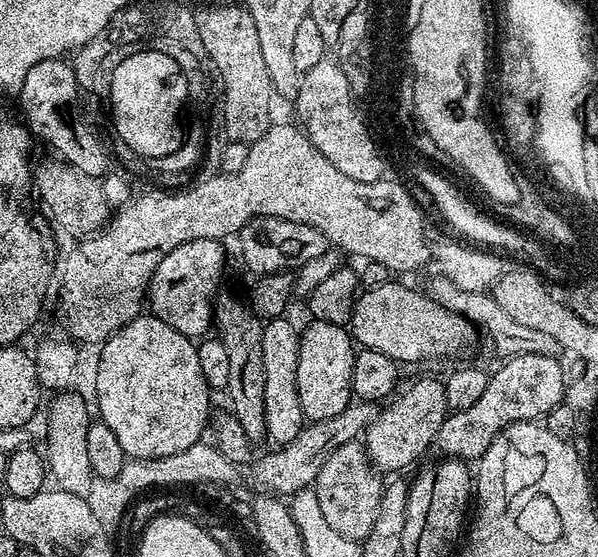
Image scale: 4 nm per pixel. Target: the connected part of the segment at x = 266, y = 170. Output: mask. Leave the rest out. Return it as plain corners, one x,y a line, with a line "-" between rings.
271,124
269,131
249,146
248,159
240,171
221,172
218,177
210,177
179,193
146,193
143,197
135,196
130,204
121,206
111,216
107,228
81,238
75,244
78,246
66,257
66,266
62,269
62,286
58,289
62,296
58,309
66,324
65,332
83,346
101,346
116,330
123,329
133,317
143,312
152,275
168,251
196,239
222,241
226,237
233,238
257,217
279,217
312,227
325,235
335,250
346,255
350,252
369,254
374,252
378,238
388,241
397,238
402,221
398,221
398,230
394,229
394,217
370,221
370,205
358,205
358,201
351,200
352,193
366,193
366,197
370,197
370,189
354,189
348,175
336,171
336,167
332,167
332,163
320,155
305,132
297,124
294,125

